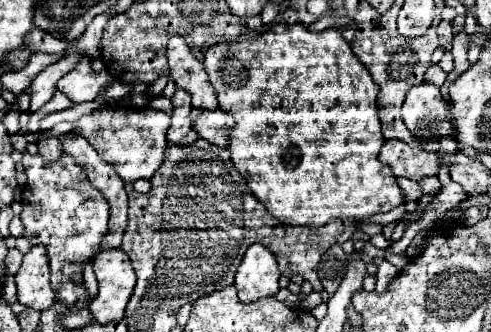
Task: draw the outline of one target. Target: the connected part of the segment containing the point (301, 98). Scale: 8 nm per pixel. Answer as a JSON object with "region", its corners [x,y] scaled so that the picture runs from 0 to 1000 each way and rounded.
{"region":[[[558,69],[509,123],[444,130],[415,154],[415,202],[444,280],[444,310],[452,328],[477,334],[481,377],[464,437],[473,491],[501,539],[513,587],[582,678],[652,684],[676,654],[749,660],[823,605],[794,503],[770,479],[786,425],[766,346],[770,262],[717,160],[697,93],[697,81],[672,81],[644,99],[615,69]]]}

